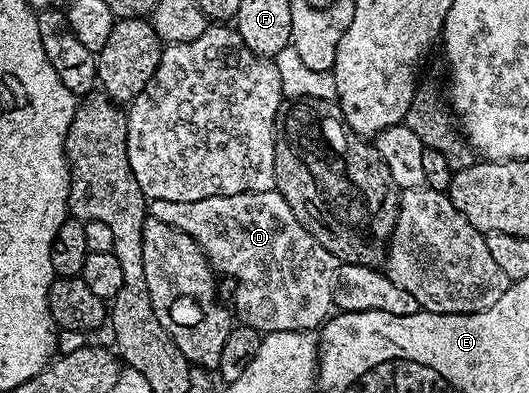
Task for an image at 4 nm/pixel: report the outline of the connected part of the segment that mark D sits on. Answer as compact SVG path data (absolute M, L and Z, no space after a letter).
M278 189L205 197L201 201L152 199L149 203L149 215L152 219L160 219L189 233L189 237L197 241L212 268L220 276L232 275L236 278L239 284L233 300L233 311L240 324L253 327L260 333L268 331L311 333L326 323L332 314L331 298L335 270L339 268L340 260L336 259L333 253L329 253L329 249L325 249L325 245L321 245L321 241L317 241L313 233L303 228L303 223L297 221L293 209L289 209L285 197Z

